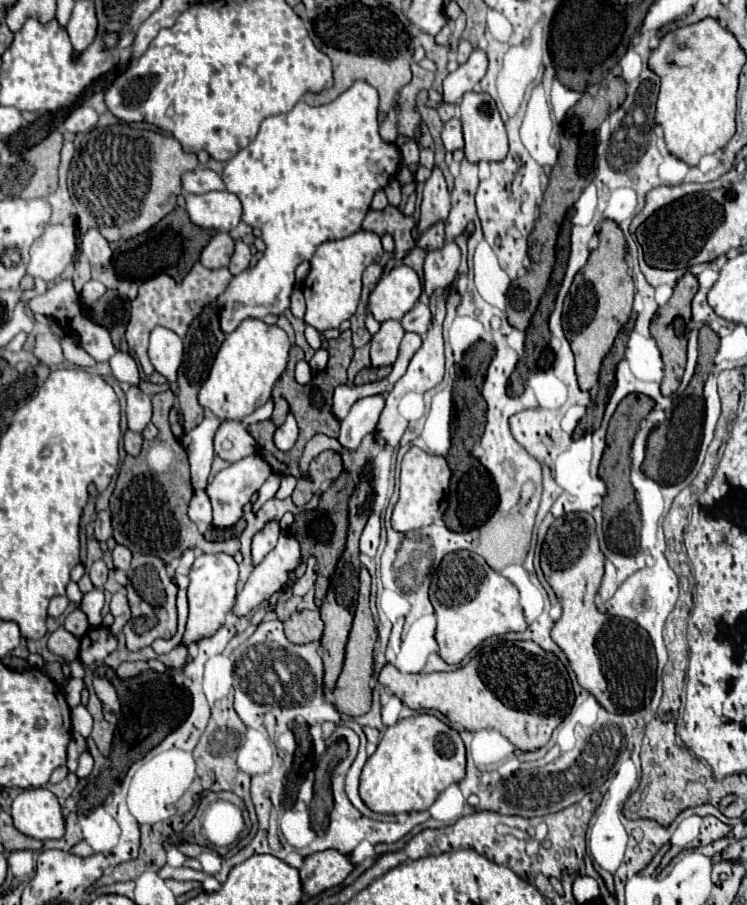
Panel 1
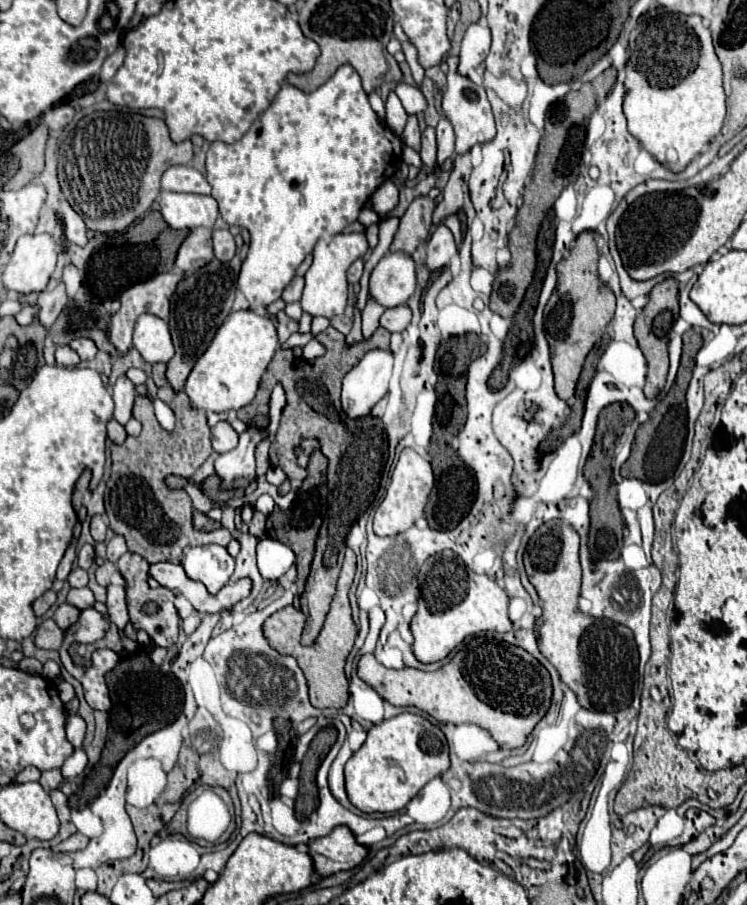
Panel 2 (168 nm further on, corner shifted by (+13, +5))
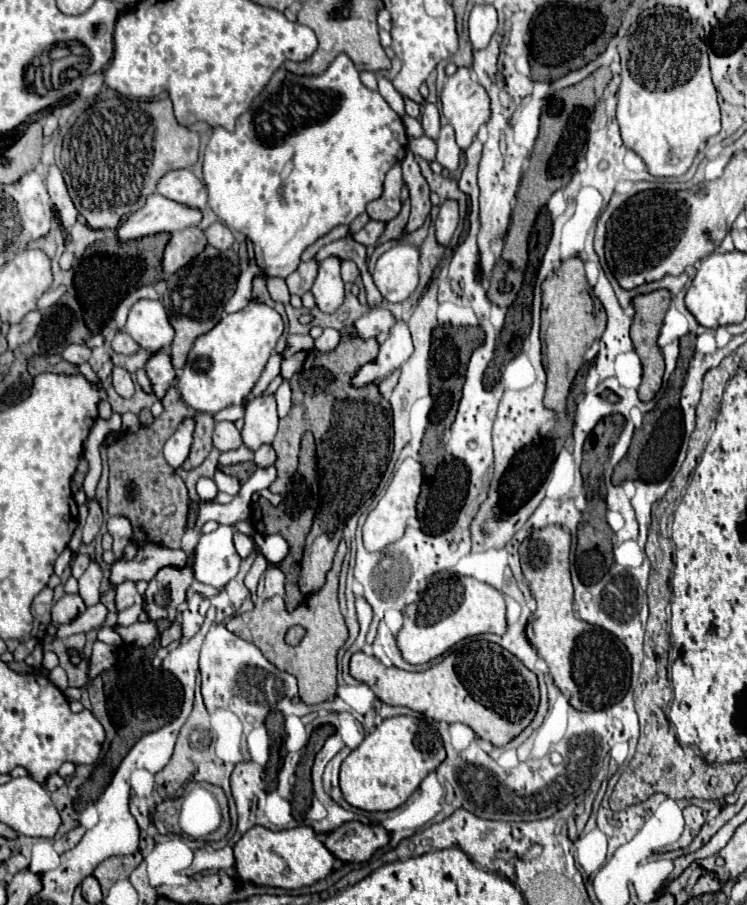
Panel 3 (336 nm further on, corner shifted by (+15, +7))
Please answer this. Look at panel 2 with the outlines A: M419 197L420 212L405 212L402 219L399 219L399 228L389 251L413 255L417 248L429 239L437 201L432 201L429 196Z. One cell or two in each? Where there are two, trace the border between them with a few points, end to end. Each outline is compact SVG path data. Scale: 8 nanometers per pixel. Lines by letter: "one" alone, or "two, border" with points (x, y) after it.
A: one

